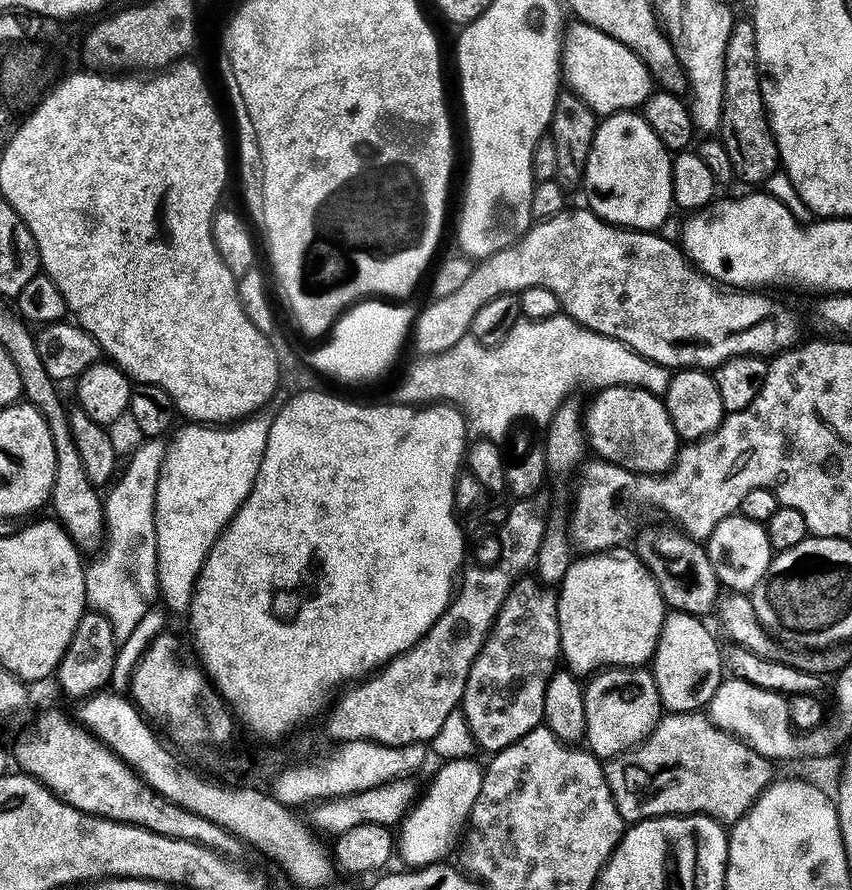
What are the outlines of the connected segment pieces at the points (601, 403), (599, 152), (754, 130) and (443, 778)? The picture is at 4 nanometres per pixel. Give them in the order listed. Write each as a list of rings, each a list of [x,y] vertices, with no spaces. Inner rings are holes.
[[[605,388],[600,396],[588,408],[588,424],[586,422],[586,440],[591,451],[601,461],[608,461],[627,471],[655,477],[664,474],[675,465],[676,457],[682,447],[682,441],[677,436],[670,422],[668,412],[664,408],[663,399],[655,392],[644,392],[640,388]]]
[[[618,112],[599,121],[584,171],[587,207],[617,228],[655,233],[674,213],[673,153],[650,130],[643,115]]]
[[[752,22],[737,23],[726,46],[726,94],[718,136],[724,142],[724,149],[729,155],[737,181],[740,179],[748,184],[764,186],[767,185],[768,179],[777,175],[781,167],[780,151],[760,93],[756,26]]]
[[[467,758],[443,763],[424,798],[422,796],[404,818],[396,848],[399,860],[401,858],[407,869],[415,870],[443,863],[450,858],[448,856],[455,849],[456,851],[459,849],[459,840],[468,822],[465,817],[464,819],[460,817],[462,812],[457,806],[470,776],[479,777],[481,775],[482,766],[479,766],[475,760]]]

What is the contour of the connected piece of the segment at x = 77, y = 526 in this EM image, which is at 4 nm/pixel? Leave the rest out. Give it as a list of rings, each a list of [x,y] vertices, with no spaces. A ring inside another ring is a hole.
[[[60,424],[60,432],[52,435],[54,442],[60,440],[56,449],[56,474],[52,486],[51,507],[56,507],[55,519],[64,525],[68,537],[72,539],[81,553],[88,554],[105,543],[104,535],[104,500],[99,496],[97,485],[93,484],[84,469],[82,458],[78,454],[78,446],[74,446],[72,428]]]

